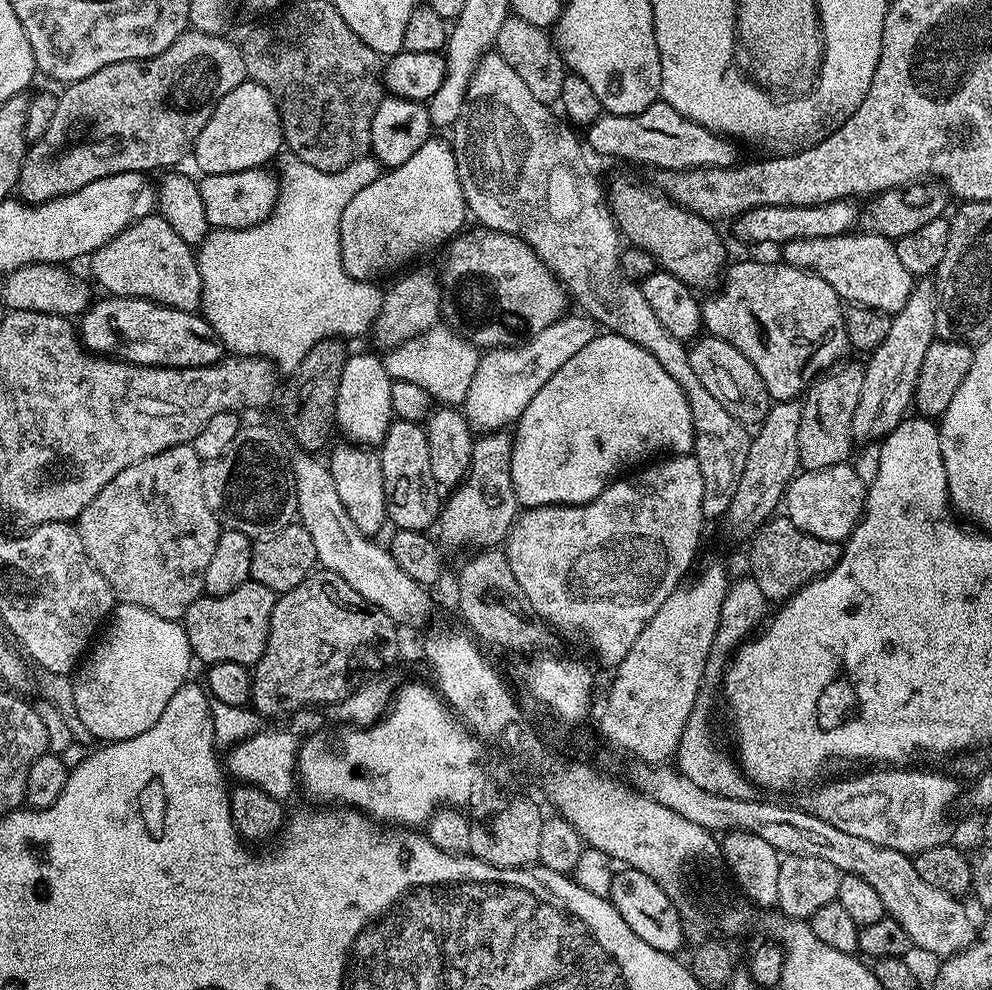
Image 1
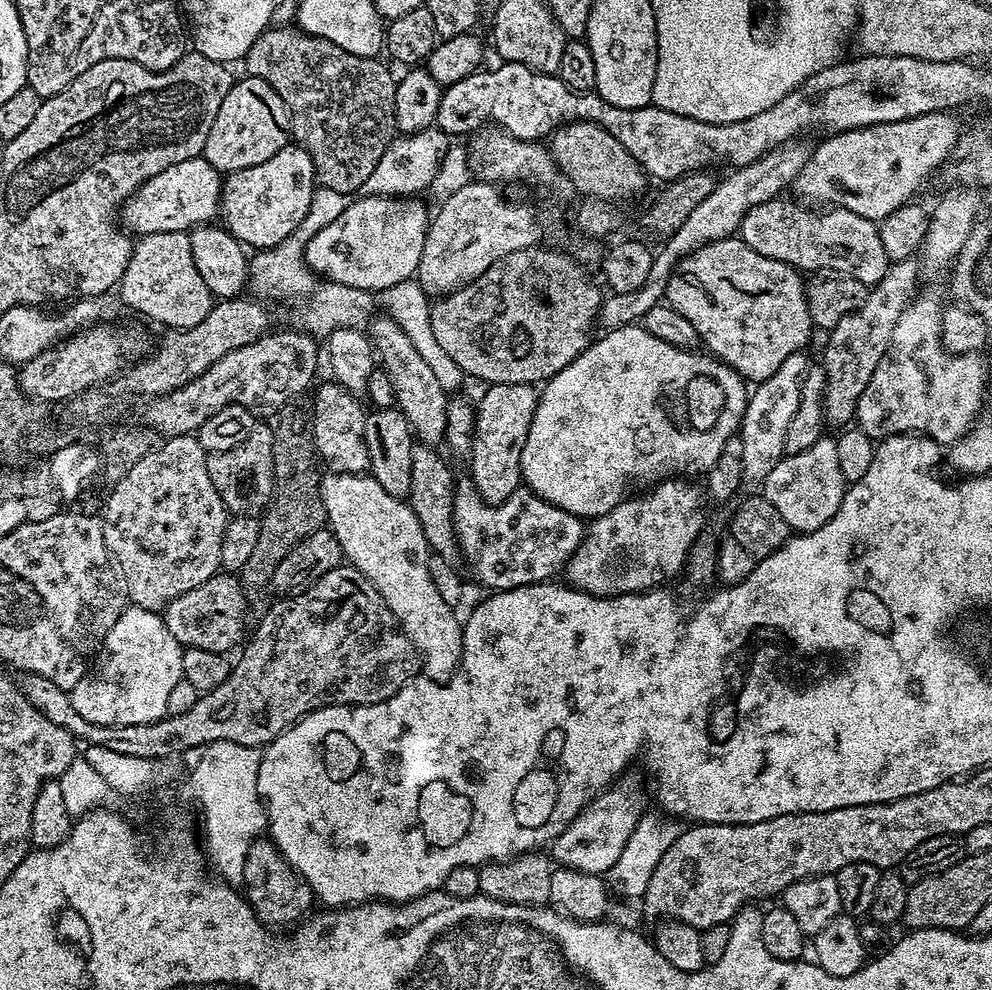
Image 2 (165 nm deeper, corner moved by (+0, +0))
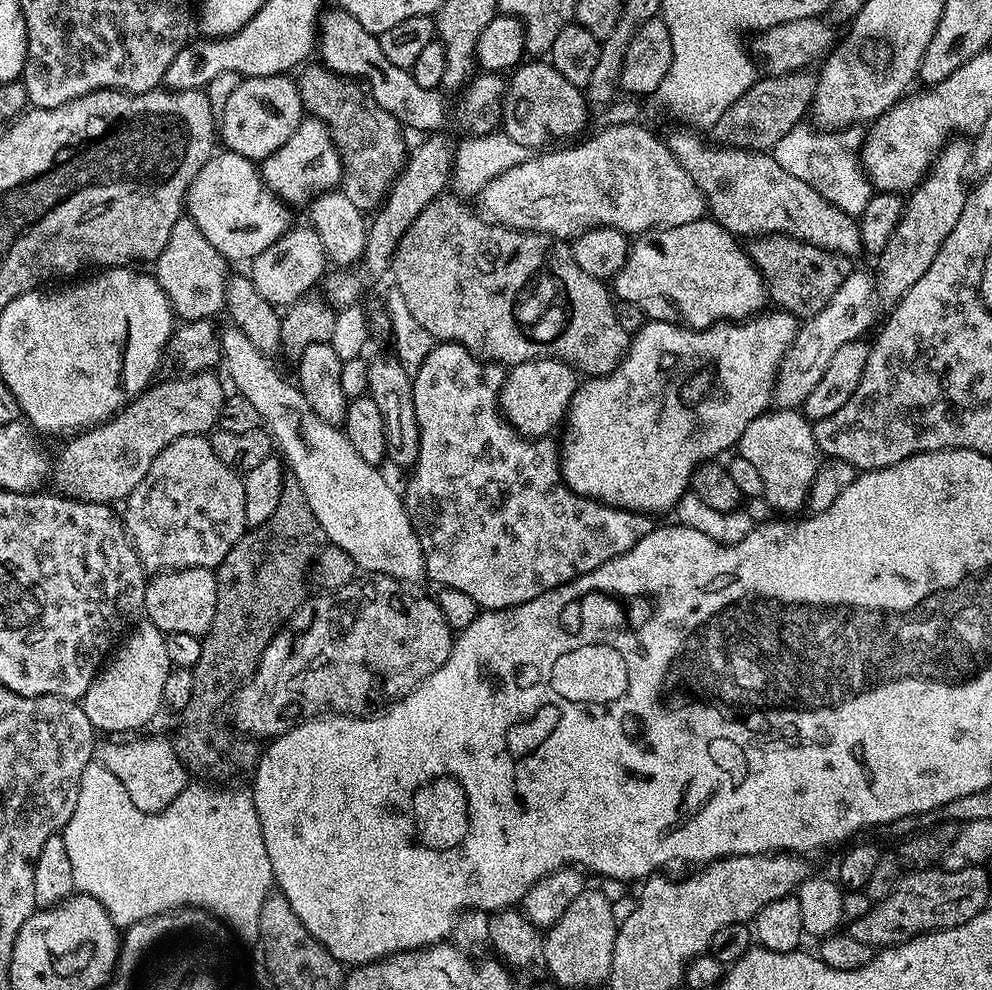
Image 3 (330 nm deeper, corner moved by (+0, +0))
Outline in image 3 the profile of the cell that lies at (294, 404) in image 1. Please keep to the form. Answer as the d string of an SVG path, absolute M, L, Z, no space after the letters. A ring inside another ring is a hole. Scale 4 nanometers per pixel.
M288 474L285 475L282 494L278 497L278 507L274 514L270 514L270 518L266 518L266 522L259 524L255 530L245 531L240 541L230 550L230 554L226 554L226 558L222 558L222 562L214 569L218 582L218 606L214 610L214 622L210 630L204 633L200 641L202 654L198 654L198 662L190 670L194 694L190 694L190 702L179 713L180 729L176 732L176 740L174 739L177 758L193 777L224 782L227 781L224 780L227 776L236 776L239 772L251 773L255 769L261 753L257 741L237 734L231 727L220 728L216 719L223 708L225 711L236 689L256 671L258 662L276 631L284 627L298 610L298 606L304 603L307 570L312 559L324 547L326 537L322 526L318 518L314 518L314 510L310 510L310 502L306 502L302 486L298 486L295 478Z

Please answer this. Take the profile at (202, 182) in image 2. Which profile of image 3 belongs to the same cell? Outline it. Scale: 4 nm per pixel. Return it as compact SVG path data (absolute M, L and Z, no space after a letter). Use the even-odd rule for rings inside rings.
M227 150L217 151L198 170L198 174L190 182L186 197L187 216L194 222L194 226L198 226L198 230L202 230L202 234L206 234L206 242L210 242L210 246L214 246L214 250L218 250L218 254L222 254L229 262L251 262L263 257L268 247L276 244L278 238L282 238L293 227L294 220L288 212L291 212L289 205L270 191L260 176L257 161L247 160L242 154Z

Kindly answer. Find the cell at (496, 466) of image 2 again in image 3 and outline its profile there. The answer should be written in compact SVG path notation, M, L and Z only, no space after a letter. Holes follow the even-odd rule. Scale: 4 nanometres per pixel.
M531 360L521 364L511 365L510 371L505 375L504 384L500 388L500 411L504 413L505 420L512 425L512 429L525 438L544 438L552 431L561 427L562 421L568 413L568 404L578 387L577 369L570 364L563 364L561 360Z

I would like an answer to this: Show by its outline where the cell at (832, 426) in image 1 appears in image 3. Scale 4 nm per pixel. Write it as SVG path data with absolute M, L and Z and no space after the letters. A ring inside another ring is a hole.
M952 138L936 155L936 161L928 171L924 181L912 189L907 197L902 222L898 222L893 237L886 250L878 258L880 264L874 271L876 296L887 306L894 306L930 270L930 262L934 262L934 254L946 242L950 230L958 223L958 214L962 214L962 206L968 198L969 189L964 188L964 175L969 175L972 162L972 145L967 139Z

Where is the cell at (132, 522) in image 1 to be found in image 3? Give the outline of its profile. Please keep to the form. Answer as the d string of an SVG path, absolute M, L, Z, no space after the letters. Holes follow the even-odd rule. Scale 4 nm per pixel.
M207 435L183 436L146 470L146 478L123 501L122 523L145 573L177 568L216 569L246 531L246 500L241 473L214 454Z

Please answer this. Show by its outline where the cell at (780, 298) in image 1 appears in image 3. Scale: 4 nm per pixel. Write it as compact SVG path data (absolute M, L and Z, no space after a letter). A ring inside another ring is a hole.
M711 218L639 233L631 241L623 270L614 278L615 299L638 306L648 320L682 324L685 328L710 328L721 322L749 319L765 307L766 285L755 262L743 247L740 249L740 244L737 237Z

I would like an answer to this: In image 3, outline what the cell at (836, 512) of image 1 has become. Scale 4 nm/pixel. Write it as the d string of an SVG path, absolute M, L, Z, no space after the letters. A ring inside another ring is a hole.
M782 408L779 410L765 411L763 416L754 418L746 430L742 430L742 438L738 445L738 454L746 458L746 462L751 462L754 470L762 477L764 487L763 499L768 500L772 508L777 508L780 514L796 514L800 507L808 504L808 496L811 494L811 484L815 475L822 465L822 453L818 442L814 438L812 424L803 414L803 411Z

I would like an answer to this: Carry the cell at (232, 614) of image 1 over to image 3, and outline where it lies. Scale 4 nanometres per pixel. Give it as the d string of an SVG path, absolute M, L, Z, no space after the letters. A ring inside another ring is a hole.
M177 568L174 572L157 572L145 583L143 615L149 625L158 626L160 634L177 632L203 637L214 622L214 610L218 606L218 582L211 568Z

